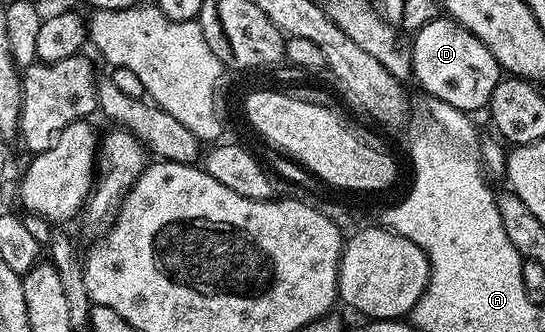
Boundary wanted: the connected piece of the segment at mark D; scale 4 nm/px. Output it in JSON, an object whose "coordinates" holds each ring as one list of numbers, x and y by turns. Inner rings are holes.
{"coordinates":[[437,16,434,20,430,20,430,24,415,31,411,38,412,78,429,94,429,99,445,102,465,112,483,111,487,107,494,88,500,83,502,71,500,65,494,60,490,48,486,48,486,44,482,44,478,36,471,34,466,27,459,26,453,18]]}

